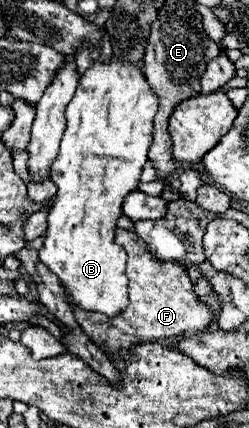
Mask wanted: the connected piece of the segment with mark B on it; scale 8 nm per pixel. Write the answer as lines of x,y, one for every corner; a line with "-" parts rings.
116,58
108,64
92,64
92,68
80,76
76,94
66,108
68,126
50,174
58,192
48,214
48,230
44,244
38,250
38,260
58,276
70,300
86,312
102,312
116,318
128,306
128,276
124,272
126,252
116,244
116,222
124,214
124,198
140,184
140,174
152,146
156,112
158,100
152,96
152,90
142,76
142,68
132,68
132,64
124,64
124,60

